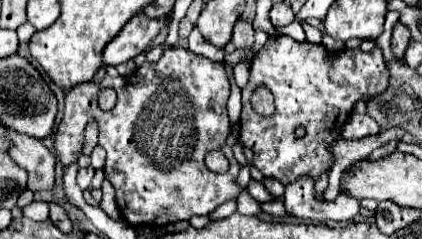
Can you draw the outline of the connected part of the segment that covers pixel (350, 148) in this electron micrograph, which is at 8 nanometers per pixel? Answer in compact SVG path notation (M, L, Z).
M386 129L378 135L366 137L366 139L356 139L356 141L348 141L348 139L336 139L328 151L334 157L334 165L330 169L330 185L326 187L323 193L323 199L326 201L334 201L340 191L340 177L344 173L344 169L348 169L352 163L356 163L358 159L366 159L374 149L378 149L382 143L390 141L390 139L402 139L404 133L402 129Z

